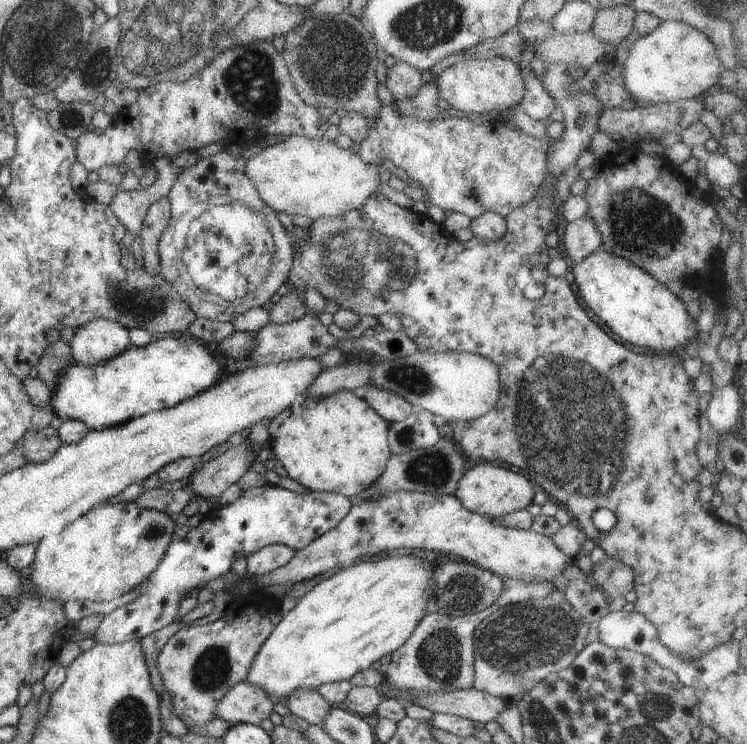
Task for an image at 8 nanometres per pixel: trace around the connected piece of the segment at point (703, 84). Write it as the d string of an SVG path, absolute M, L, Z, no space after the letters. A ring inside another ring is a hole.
M676 19L662 21L629 48L625 62L621 63L623 88L634 105L693 99L717 82L721 66L716 50L705 32Z

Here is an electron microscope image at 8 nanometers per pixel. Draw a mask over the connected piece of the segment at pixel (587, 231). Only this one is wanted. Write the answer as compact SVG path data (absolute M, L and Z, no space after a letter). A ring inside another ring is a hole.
M583 215L566 223L563 226L559 249L570 265L579 264L585 256L601 249L601 236L593 220Z

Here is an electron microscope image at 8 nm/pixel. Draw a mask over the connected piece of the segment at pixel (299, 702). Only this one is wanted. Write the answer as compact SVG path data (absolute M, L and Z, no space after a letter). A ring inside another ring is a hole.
M297 688L297 690L289 692L289 696L286 698L286 707L291 714L305 720L309 725L321 727L323 718L327 716L331 707L316 689Z

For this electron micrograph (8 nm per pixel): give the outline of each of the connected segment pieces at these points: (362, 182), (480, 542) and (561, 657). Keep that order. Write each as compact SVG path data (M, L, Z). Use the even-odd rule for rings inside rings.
M289 135L286 136L281 142L273 144L272 146L263 146L262 149L257 152L257 154L253 154L252 158L249 160L245 160L245 168L243 168L243 172L245 172L245 176L251 180L253 186L255 186L255 190L257 190L261 200L265 202L265 204L271 208L275 213L277 212L285 212L285 214L289 214L289 216L305 216L305 218L309 218L309 220L315 220L315 218L329 218L333 216L340 216L343 212L347 212L356 208L359 208L365 200L369 198L373 194L373 192L379 191L379 186L381 184L381 180L379 178L380 166L378 164L365 164L363 160L361 160L361 156L357 154L357 152L353 152L349 149L342 149L335 144L333 139L330 139L328 136L323 136L320 139L316 138L307 138L299 135Z
M413 491L387 492L373 496L373 500L363 500L353 504L349 512L339 521L335 528L331 528L312 540L307 546L295 551L293 558L271 572L259 576L248 576L259 588L268 586L283 586L283 584L295 584L296 582L311 579L318 573L325 572L333 566L339 566L346 560L360 560L361 556L373 556L373 554L387 555L391 550L406 547L407 550L429 550L439 558L450 557L454 560L466 561L479 568L493 572L502 580L517 578L517 580L532 580L533 582L553 582L556 577L561 577L562 570L574 560L565 556L557 548L550 537L537 534L532 530L516 529L511 527L497 526L489 520L488 516L469 512L461 506L461 502L453 495L435 495Z
M555 588L541 600L522 600L497 608L473 631L472 688L508 701L516 699L549 673L567 668L586 645L585 635L590 628Z

